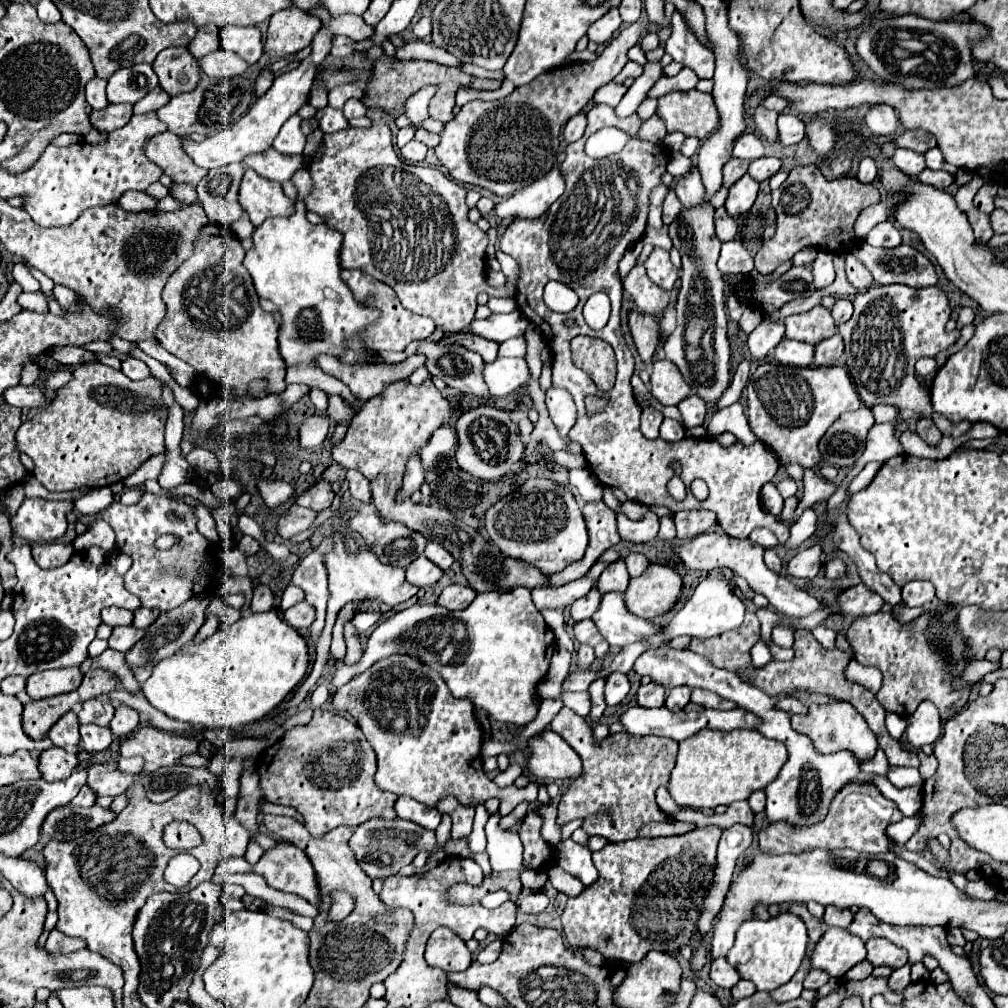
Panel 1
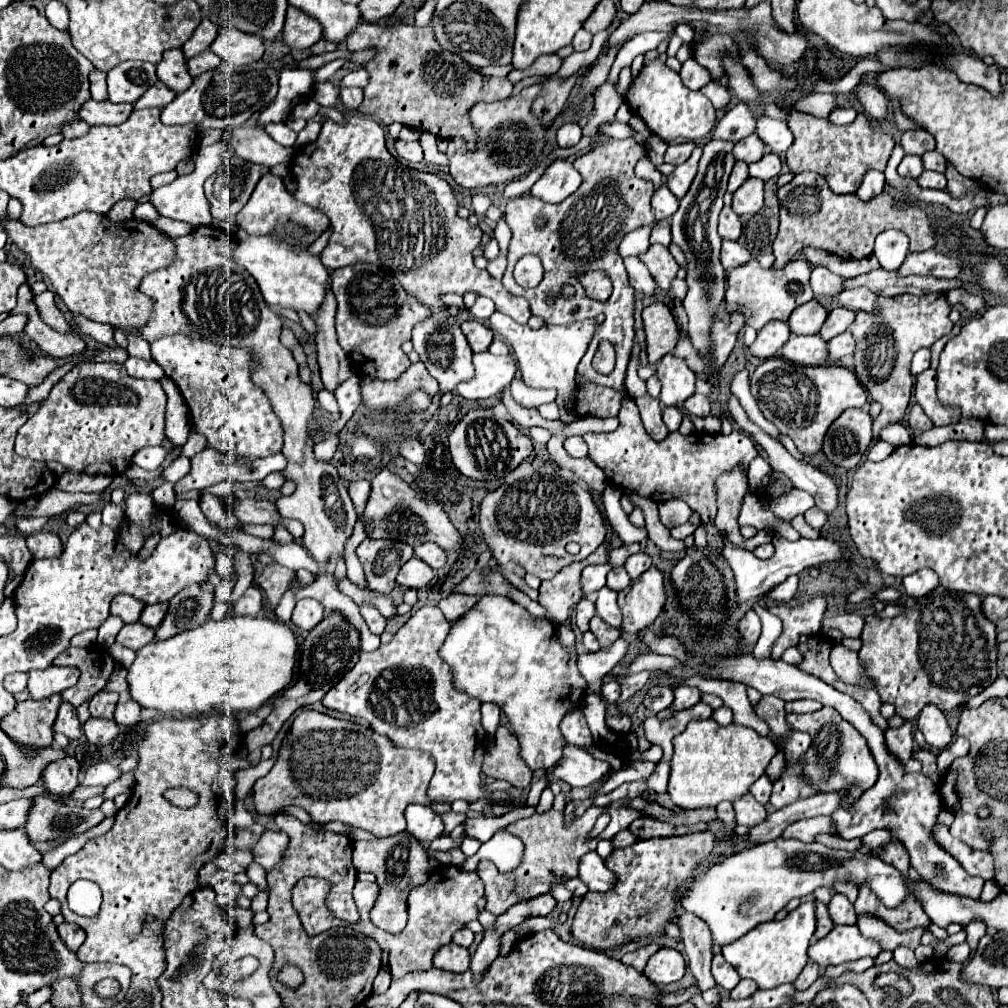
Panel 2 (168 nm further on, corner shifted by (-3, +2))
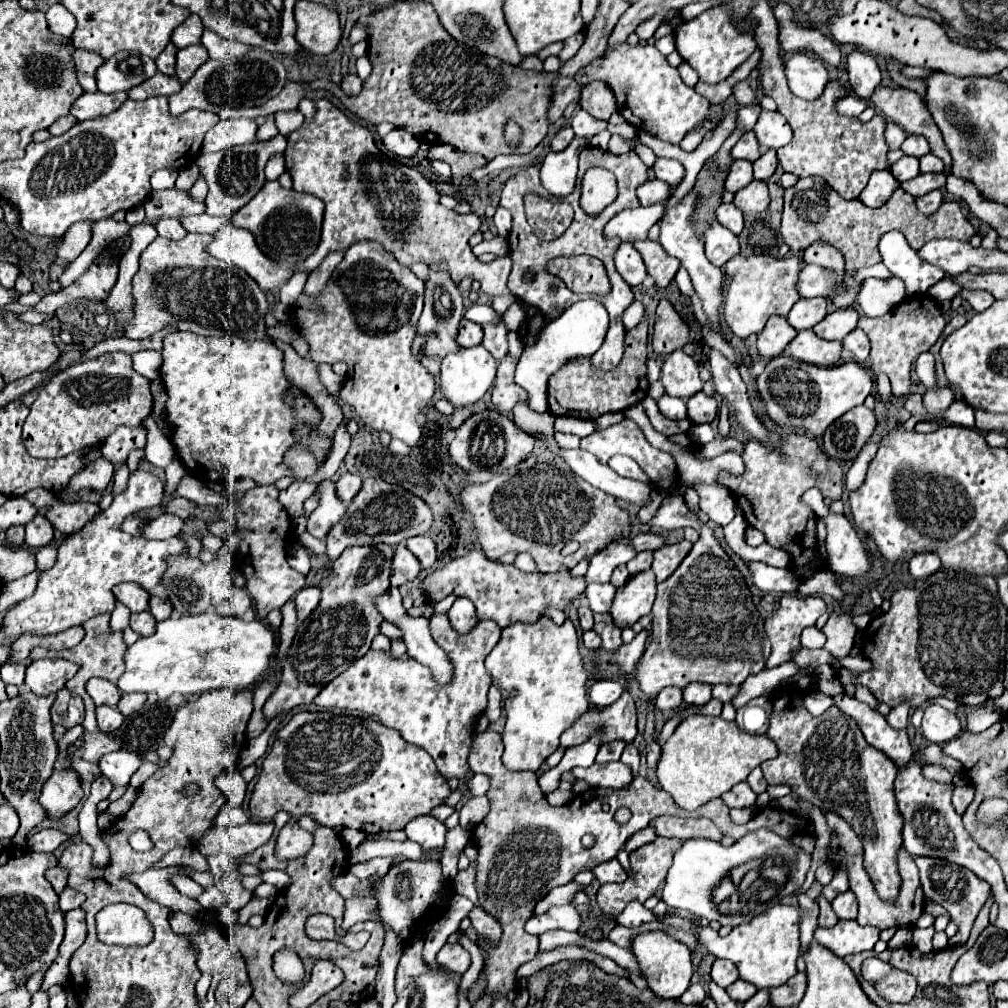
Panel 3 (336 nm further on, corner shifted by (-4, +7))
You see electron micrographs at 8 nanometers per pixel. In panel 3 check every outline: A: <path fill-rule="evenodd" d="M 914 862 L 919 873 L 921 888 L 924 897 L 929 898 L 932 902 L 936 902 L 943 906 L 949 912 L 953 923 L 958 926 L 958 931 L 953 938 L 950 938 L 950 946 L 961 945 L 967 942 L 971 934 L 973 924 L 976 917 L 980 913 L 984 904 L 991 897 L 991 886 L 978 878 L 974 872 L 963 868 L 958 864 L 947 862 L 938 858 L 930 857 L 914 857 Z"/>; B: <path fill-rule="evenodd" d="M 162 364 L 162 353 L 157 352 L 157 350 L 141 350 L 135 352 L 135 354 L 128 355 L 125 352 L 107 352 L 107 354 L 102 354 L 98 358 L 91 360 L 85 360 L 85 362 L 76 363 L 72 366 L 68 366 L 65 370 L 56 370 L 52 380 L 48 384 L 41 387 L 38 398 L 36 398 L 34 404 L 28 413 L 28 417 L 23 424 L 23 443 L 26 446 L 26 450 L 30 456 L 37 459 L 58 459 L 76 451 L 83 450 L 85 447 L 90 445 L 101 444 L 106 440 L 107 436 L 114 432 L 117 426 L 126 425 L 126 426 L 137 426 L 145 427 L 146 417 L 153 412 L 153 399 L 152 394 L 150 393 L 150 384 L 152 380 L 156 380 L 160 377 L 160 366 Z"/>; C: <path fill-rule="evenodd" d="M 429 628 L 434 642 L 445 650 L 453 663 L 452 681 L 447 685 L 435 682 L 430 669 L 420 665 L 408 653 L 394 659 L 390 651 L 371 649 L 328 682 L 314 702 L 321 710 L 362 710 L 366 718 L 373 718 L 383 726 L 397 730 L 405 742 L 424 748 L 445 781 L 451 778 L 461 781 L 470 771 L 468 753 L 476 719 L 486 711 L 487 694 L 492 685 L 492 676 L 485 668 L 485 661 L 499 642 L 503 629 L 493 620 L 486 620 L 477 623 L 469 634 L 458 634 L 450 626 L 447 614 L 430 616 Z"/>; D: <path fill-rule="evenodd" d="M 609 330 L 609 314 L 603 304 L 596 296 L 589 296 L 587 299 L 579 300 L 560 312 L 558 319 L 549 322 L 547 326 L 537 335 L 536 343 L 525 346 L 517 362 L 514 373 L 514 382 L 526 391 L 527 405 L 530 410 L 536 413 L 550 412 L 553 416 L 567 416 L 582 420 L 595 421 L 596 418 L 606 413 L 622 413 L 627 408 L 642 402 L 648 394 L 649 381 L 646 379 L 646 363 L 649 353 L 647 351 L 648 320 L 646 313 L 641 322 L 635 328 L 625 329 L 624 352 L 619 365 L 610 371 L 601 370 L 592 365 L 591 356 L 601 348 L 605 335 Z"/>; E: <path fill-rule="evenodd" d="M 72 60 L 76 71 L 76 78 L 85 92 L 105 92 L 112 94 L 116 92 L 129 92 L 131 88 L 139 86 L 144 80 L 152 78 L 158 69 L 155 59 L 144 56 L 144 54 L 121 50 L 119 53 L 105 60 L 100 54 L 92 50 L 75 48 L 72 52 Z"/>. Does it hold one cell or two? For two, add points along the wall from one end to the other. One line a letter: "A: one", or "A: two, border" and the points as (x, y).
A: one
B: two, border (131, 355), (131, 366), (151, 380)
C: one
D: two, border (590, 357), (573, 357), (547, 380), (546, 400), (549, 410)
E: two, border (105, 60), (95, 70), (95, 81), (98, 90)

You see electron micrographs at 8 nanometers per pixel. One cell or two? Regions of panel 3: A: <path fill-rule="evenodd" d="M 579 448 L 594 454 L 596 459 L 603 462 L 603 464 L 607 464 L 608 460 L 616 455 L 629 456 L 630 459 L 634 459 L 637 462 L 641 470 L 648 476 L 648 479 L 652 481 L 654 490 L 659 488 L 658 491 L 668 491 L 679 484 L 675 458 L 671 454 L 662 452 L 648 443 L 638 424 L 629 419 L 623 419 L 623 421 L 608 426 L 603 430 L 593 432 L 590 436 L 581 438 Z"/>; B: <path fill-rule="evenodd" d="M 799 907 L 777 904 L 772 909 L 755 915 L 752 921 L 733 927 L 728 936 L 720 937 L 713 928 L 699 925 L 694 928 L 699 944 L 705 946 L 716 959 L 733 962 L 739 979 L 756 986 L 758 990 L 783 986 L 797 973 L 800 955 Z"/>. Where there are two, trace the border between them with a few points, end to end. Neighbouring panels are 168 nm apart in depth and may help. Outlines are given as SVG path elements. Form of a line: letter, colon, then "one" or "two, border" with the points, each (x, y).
A: one
B: one

